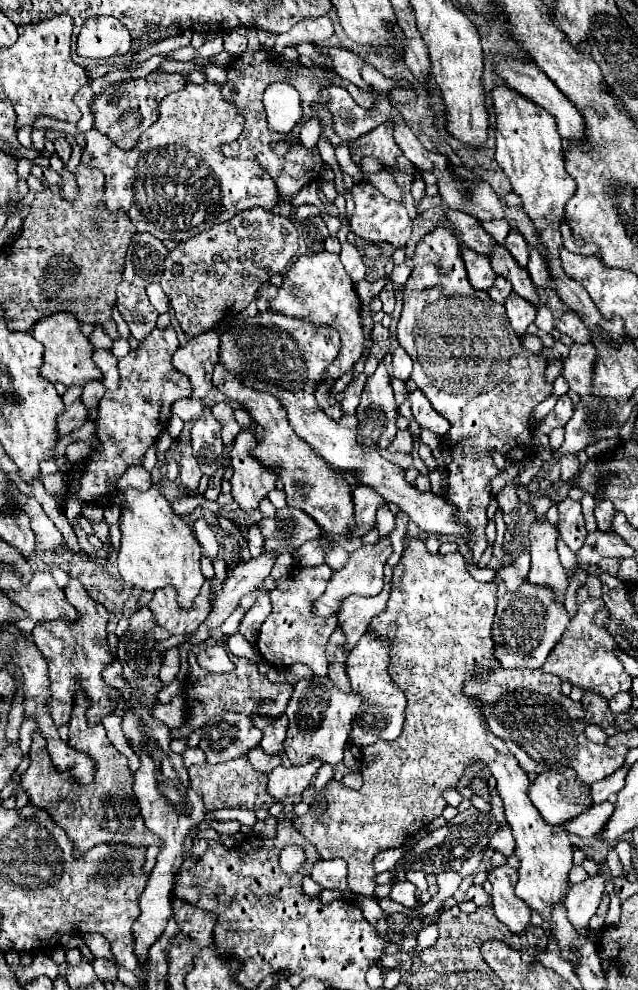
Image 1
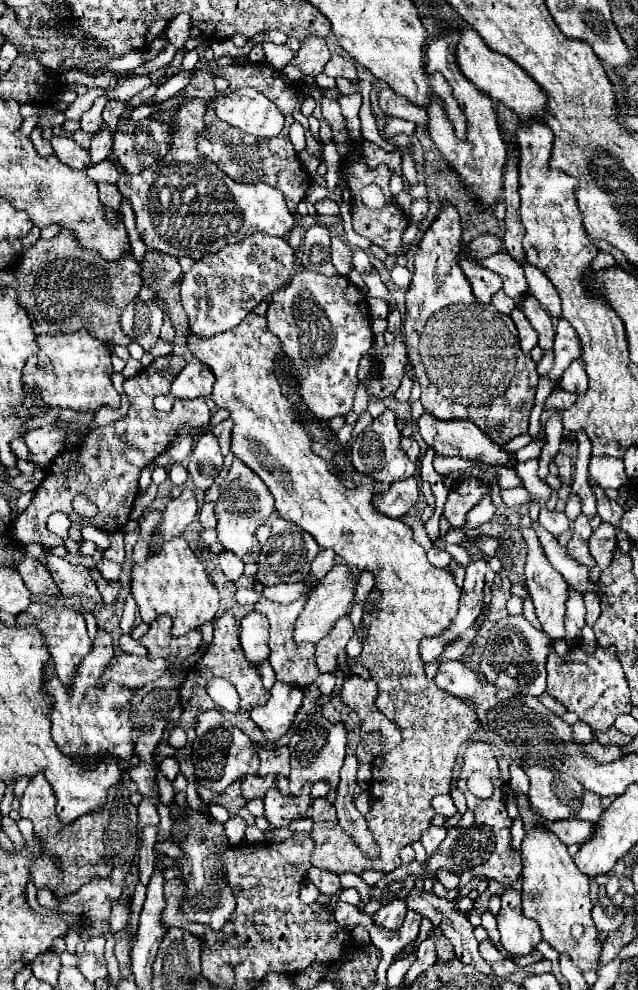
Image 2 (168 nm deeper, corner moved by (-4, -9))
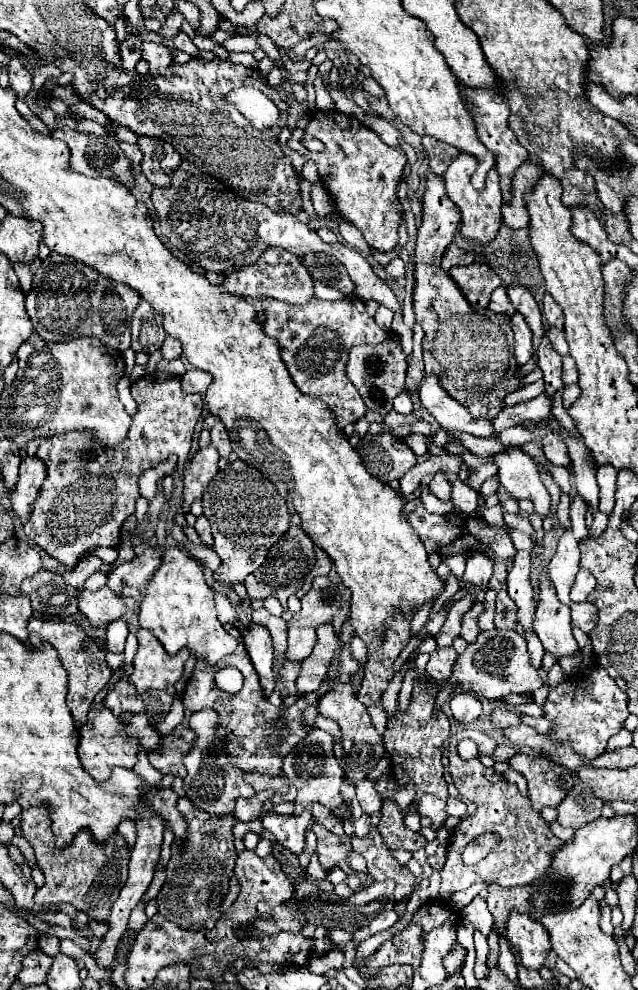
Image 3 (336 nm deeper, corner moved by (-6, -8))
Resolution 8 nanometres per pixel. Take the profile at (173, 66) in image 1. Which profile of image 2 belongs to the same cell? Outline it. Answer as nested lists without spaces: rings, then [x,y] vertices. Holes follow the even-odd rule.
[[[109,100],[107,106],[105,106],[105,110],[103,110],[103,120],[105,120],[105,124],[113,130],[113,128],[117,126],[119,118],[125,114],[125,110],[127,110],[127,104],[125,104],[125,102]]]

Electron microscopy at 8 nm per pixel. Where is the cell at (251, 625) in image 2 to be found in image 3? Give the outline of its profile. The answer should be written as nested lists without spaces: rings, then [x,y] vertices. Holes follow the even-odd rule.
[[[249,625],[245,633],[245,647],[251,657],[251,663],[259,675],[259,683],[263,687],[263,695],[271,695],[275,689],[275,675],[273,675],[273,643],[271,635],[261,625]]]

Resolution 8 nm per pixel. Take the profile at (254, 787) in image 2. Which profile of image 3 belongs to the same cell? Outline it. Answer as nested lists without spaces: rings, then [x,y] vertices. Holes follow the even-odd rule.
[[[263,791],[263,793],[255,793],[251,799],[239,799],[237,807],[233,811],[233,817],[237,821],[253,821],[263,813],[263,803],[269,801],[273,797],[271,791]]]

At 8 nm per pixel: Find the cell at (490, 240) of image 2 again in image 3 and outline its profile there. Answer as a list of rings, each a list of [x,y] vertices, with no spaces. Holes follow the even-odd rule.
[[[449,245],[447,251],[445,251],[445,255],[443,255],[443,259],[441,259],[441,267],[443,267],[445,271],[449,271],[453,265],[469,265],[469,263],[473,263],[473,261],[475,261],[475,257],[473,257],[471,253],[465,253],[465,251],[461,251],[459,247]]]

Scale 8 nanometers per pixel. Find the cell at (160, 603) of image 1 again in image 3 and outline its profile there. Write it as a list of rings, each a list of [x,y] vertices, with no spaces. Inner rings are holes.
[[[147,629],[137,631],[137,643],[139,647],[133,660],[134,670],[129,677],[129,683],[133,683],[137,693],[145,693],[147,689],[165,689],[182,678],[183,663],[191,655],[189,649],[169,657],[157,637]]]

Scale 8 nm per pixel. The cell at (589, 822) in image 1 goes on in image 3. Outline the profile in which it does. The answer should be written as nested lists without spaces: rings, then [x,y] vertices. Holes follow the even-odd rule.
[[[463,729],[449,737],[447,757],[449,757],[449,773],[453,777],[453,785],[459,791],[459,799],[467,803],[475,803],[475,815],[461,819],[451,833],[451,839],[447,845],[447,861],[441,869],[439,893],[463,891],[469,885],[481,883],[481,881],[493,881],[493,883],[499,883],[501,887],[519,887],[519,885],[535,883],[539,877],[545,875],[553,859],[553,851],[559,849],[563,843],[551,833],[545,819],[541,819],[541,815],[529,807],[529,799],[523,797],[515,785],[507,783],[503,775],[497,775],[493,769],[487,769],[479,761],[479,757],[471,761],[461,761],[457,757],[457,741],[463,737],[469,737],[469,733],[471,729]],[[483,833],[499,835],[497,849],[491,851],[477,865],[467,867],[461,861],[461,851],[475,837]]]

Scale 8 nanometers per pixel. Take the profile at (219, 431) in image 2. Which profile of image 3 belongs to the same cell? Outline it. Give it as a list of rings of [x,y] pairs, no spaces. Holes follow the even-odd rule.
[[[221,421],[211,429],[211,445],[217,449],[217,453],[221,457],[229,457],[229,453],[231,453],[231,441],[229,441],[229,435],[227,435],[225,425]]]

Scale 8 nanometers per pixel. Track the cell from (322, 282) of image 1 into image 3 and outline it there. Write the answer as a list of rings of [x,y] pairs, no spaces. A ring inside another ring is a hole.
[[[313,297],[305,307],[297,307],[275,299],[263,299],[263,311],[263,331],[279,341],[283,363],[289,369],[297,389],[303,395],[319,397],[329,407],[333,417],[337,417],[337,427],[341,429],[347,423],[355,423],[365,417],[367,407],[357,387],[345,377],[347,353],[353,345],[379,345],[393,337],[393,333],[383,331],[375,319],[365,313],[365,303],[357,297],[347,297],[343,301],[323,301]]]

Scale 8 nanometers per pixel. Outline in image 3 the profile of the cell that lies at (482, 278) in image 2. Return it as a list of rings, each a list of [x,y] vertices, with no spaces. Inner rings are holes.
[[[471,263],[465,267],[451,267],[449,277],[457,281],[457,287],[471,303],[471,307],[485,309],[489,305],[489,297],[493,289],[501,285],[501,279],[493,273],[493,269],[485,263]]]

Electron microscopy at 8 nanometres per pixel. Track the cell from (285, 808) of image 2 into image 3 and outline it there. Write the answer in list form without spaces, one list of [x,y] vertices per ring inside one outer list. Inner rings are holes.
[[[303,811],[301,815],[263,815],[263,829],[275,835],[277,843],[293,855],[301,855],[305,851],[305,829],[311,821],[311,811]]]

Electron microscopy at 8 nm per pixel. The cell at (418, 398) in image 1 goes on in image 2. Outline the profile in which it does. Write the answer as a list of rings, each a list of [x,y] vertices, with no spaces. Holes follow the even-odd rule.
[[[423,412],[419,418],[419,434],[427,442],[427,446],[431,446],[437,454],[443,454],[443,456],[461,456],[469,460],[477,458],[477,460],[483,460],[487,466],[493,466],[493,464],[507,466],[509,462],[509,454],[501,450],[497,444],[493,444],[483,434],[483,430],[469,420],[437,420],[435,416]]]

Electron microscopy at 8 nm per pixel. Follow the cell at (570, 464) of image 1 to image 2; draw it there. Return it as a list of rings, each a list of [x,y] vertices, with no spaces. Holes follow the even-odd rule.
[[[559,452],[555,456],[555,464],[559,466],[559,478],[561,478],[561,488],[559,488],[559,502],[555,506],[555,510],[563,512],[563,502],[567,500],[567,496],[571,494],[571,458],[563,452]]]

